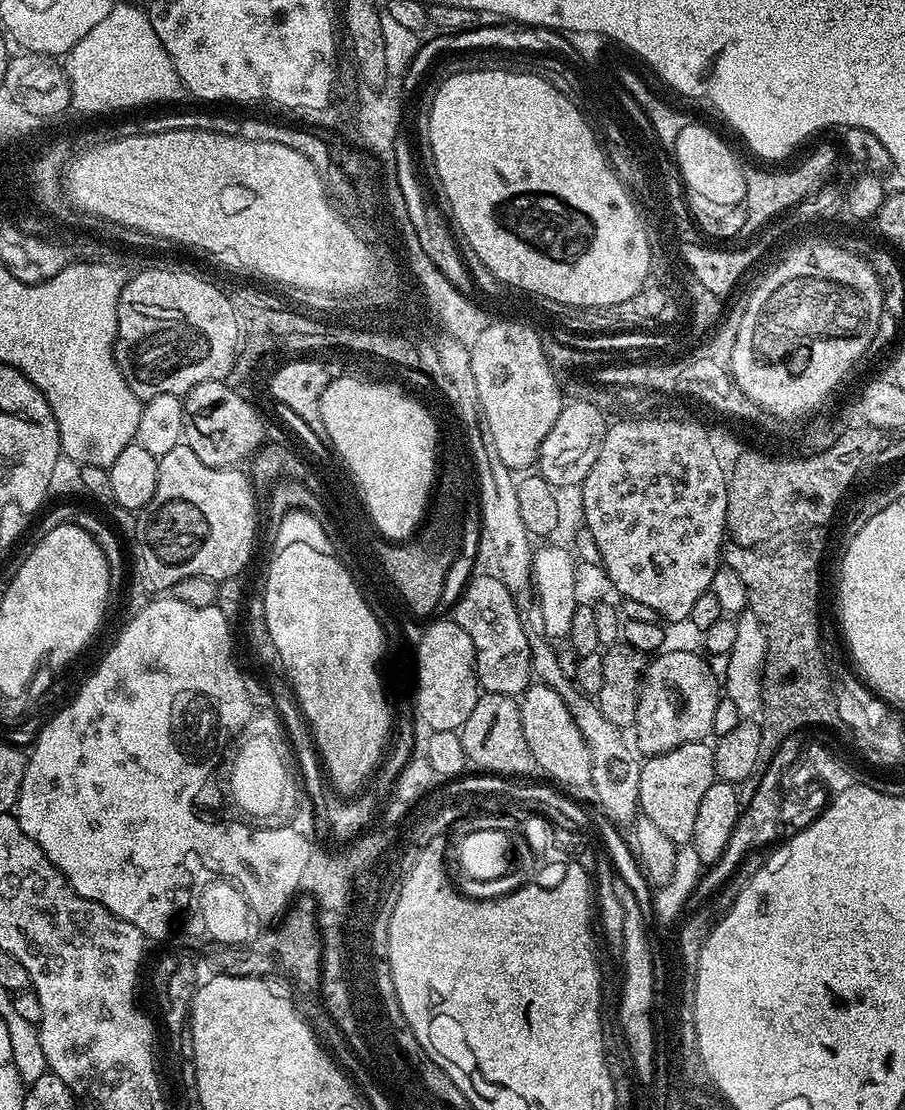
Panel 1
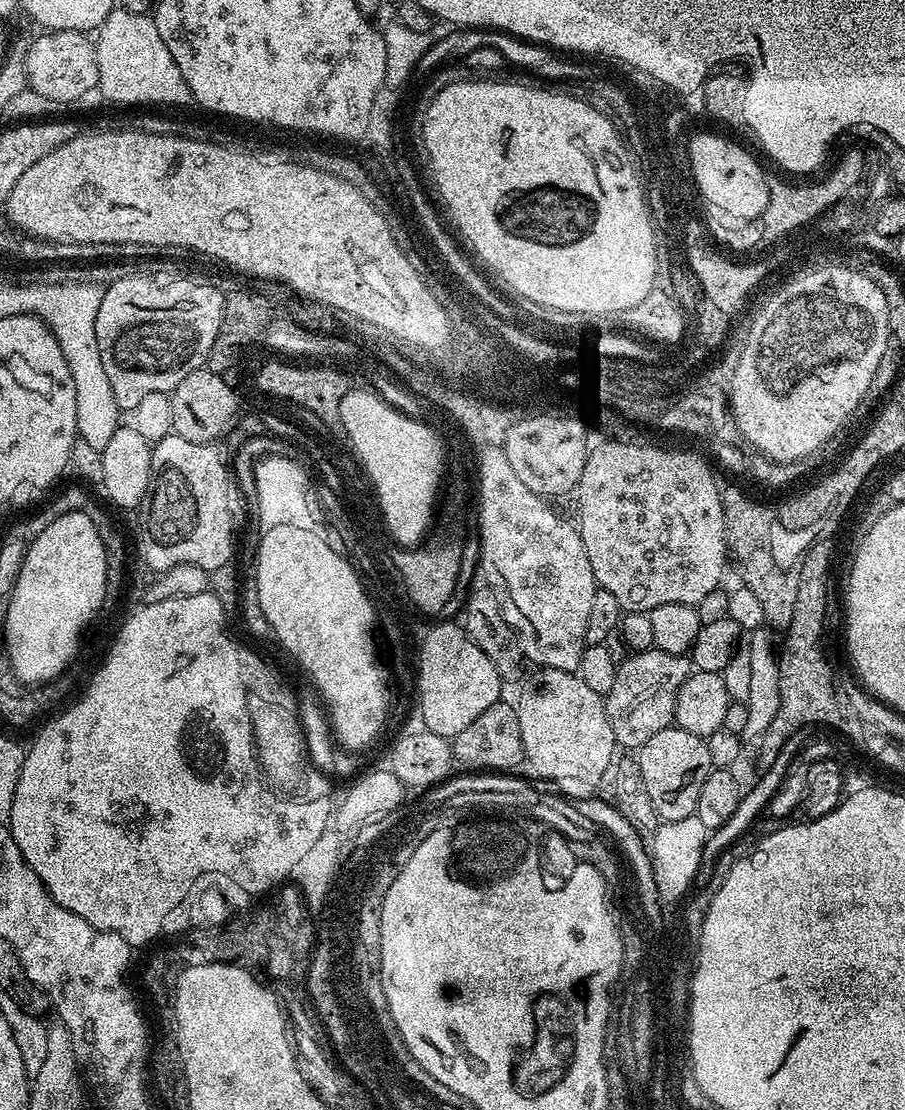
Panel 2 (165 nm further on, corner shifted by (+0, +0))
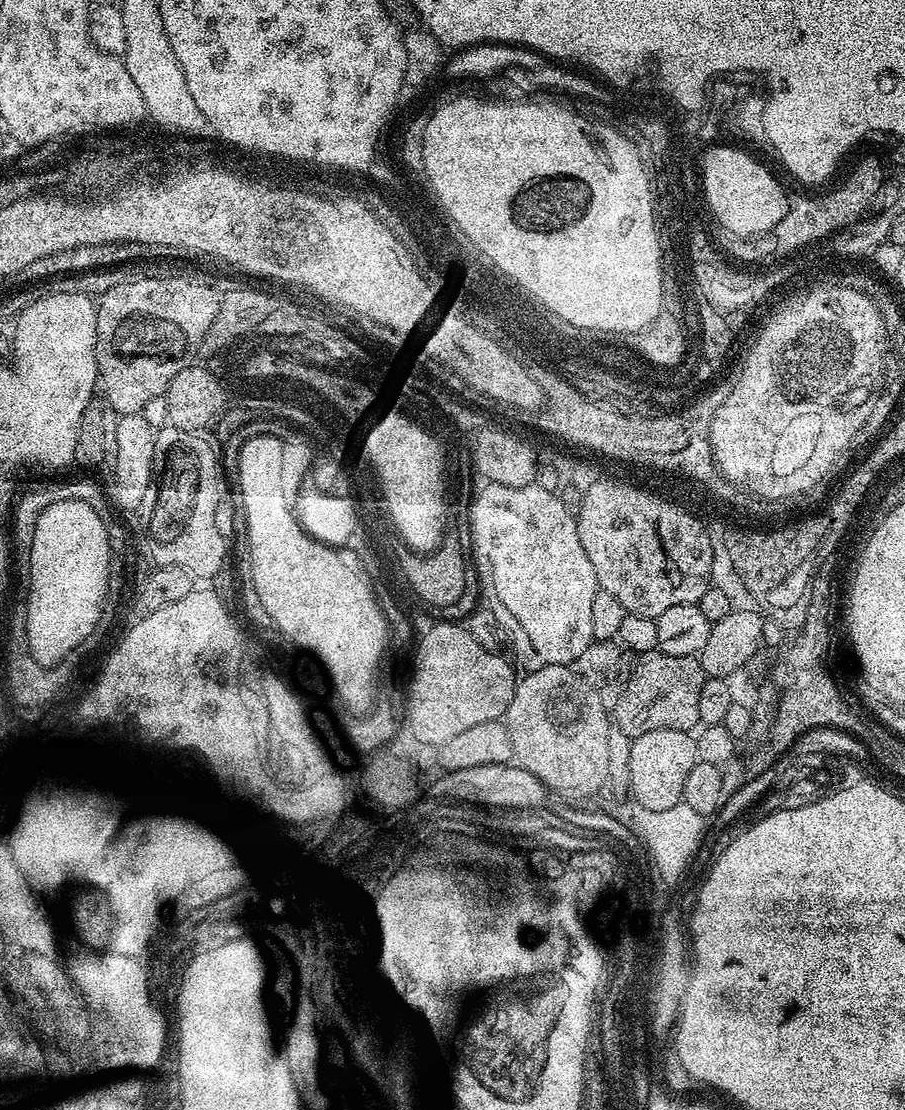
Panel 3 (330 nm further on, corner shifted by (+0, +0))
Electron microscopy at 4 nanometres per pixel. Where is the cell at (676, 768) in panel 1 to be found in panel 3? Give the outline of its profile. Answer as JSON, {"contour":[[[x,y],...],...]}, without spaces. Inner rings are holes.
{"contour":[[[650,730],[635,737],[630,755],[630,796],[646,806],[646,810],[670,810],[670,806],[683,801],[686,778],[697,759],[696,736],[692,732]]]}

